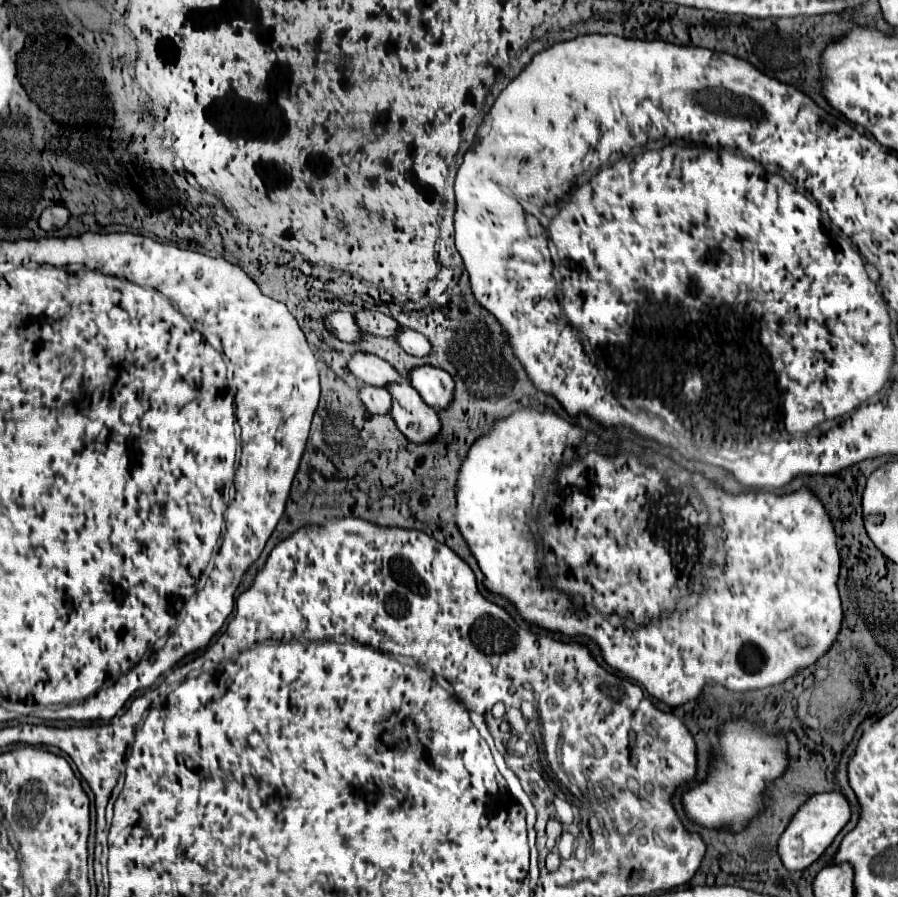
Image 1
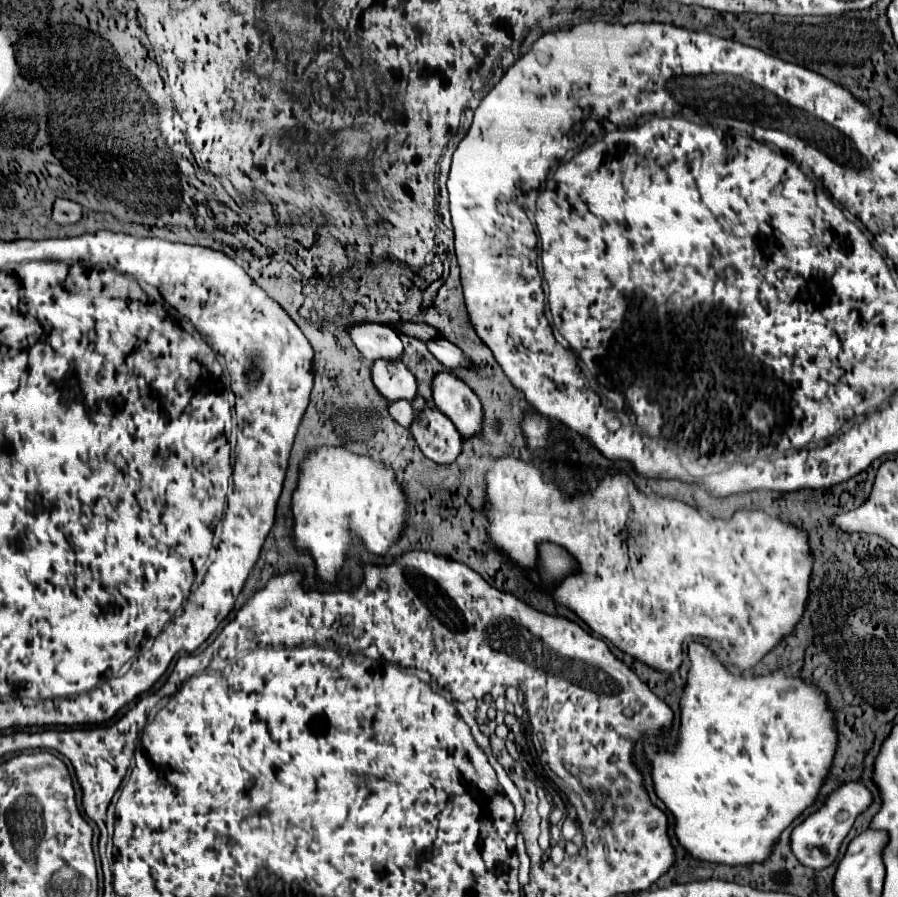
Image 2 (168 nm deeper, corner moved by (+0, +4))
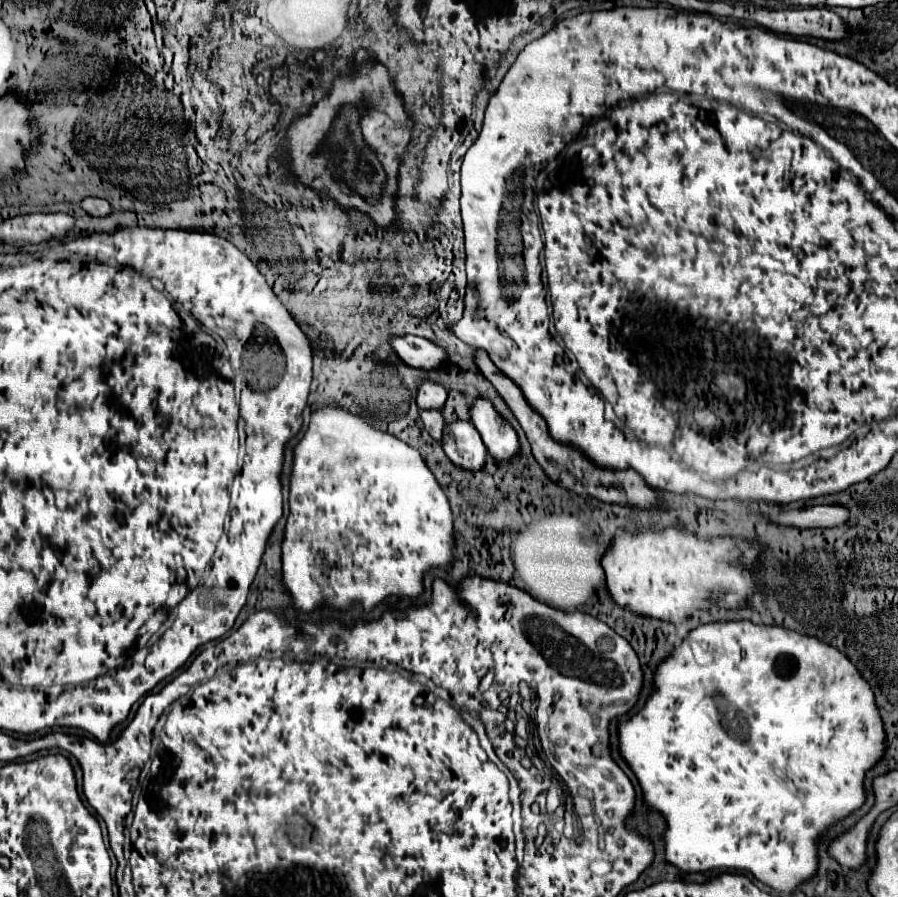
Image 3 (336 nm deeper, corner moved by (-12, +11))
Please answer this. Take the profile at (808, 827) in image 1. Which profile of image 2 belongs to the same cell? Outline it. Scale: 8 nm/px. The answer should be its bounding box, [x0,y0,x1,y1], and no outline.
[792,782,874,870]

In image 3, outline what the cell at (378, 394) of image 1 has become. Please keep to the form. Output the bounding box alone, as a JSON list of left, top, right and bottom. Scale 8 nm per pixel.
[420,409,444,441]

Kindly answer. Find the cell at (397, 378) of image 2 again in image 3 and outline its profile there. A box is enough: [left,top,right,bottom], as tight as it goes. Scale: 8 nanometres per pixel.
[416,379,446,409]

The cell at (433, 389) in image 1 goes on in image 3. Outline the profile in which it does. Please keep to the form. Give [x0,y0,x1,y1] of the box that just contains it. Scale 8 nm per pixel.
[470,397,520,459]

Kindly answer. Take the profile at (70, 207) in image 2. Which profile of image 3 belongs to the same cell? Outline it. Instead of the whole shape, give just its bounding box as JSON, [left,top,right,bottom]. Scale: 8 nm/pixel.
[80,197,110,217]

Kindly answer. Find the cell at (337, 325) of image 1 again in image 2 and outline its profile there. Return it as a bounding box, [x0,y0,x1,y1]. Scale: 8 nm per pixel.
[348,324,402,360]

